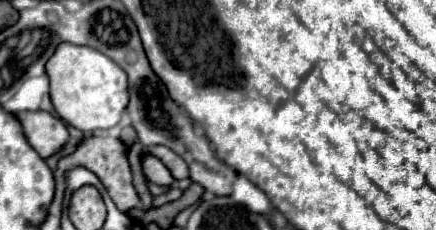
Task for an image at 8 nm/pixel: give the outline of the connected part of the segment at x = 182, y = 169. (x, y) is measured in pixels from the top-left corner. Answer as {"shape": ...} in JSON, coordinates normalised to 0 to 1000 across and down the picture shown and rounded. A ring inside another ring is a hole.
{"shape":[[[356,635],[351,670],[383,722],[383,730],[411,730],[411,783],[415,774],[433,774],[433,730],[424,713],[424,696],[415,696],[415,678],[406,678],[397,652],[378,643],[378,635]]]}

